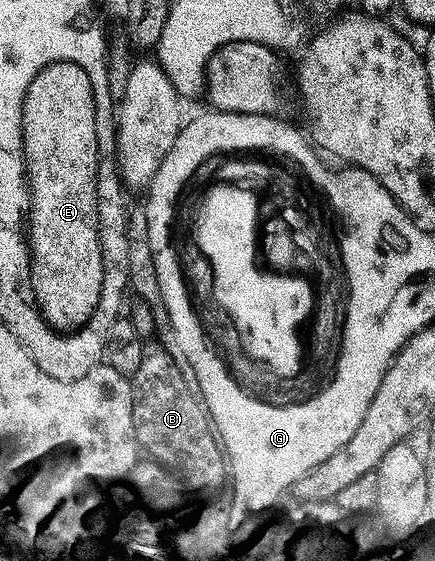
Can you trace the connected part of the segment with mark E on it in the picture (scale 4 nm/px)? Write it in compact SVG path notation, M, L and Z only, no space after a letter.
M49 64L32 82L24 98L23 146L30 182L30 281L42 317L55 332L81 332L100 306L104 290L104 254L101 250L97 208L98 127L92 78L78 65Z

